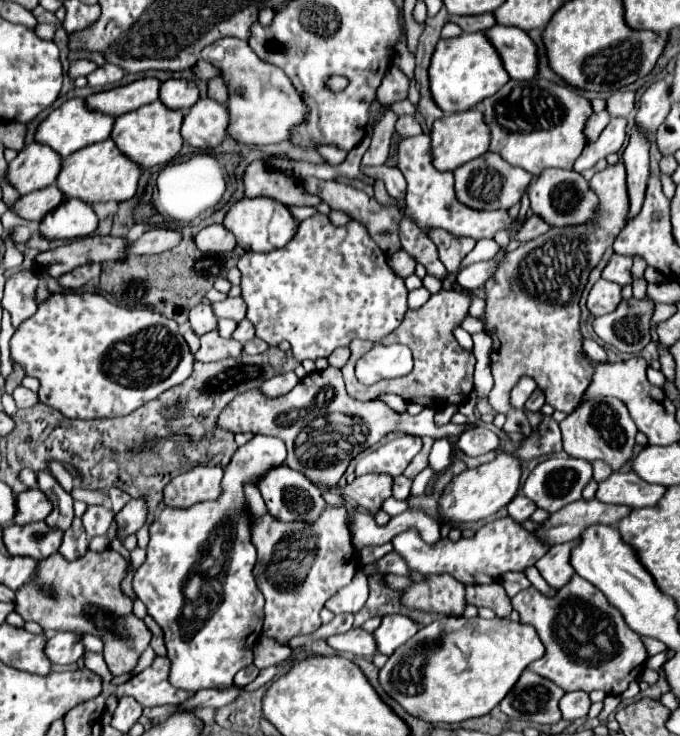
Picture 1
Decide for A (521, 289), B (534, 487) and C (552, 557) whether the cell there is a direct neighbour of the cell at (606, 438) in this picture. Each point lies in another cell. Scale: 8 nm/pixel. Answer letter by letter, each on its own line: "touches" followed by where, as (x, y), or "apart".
A: touches (573, 408)
B: touches (579, 458)
C: apart

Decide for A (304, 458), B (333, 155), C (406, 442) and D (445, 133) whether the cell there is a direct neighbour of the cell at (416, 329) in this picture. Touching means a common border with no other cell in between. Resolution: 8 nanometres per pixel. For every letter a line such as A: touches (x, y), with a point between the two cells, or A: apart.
A: touches (349, 393)
B: apart
C: apart
D: apart

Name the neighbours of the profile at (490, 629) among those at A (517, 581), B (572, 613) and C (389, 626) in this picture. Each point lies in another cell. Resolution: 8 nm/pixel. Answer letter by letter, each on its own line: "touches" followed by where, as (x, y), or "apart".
A: apart
B: touches (538, 637)
C: touches (404, 642)

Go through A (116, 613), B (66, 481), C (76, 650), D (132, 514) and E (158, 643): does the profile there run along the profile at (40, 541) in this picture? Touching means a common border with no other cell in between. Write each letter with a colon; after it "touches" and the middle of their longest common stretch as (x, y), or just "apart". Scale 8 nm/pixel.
A: touches (48, 556)
B: apart
C: apart
D: apart
E: apart

